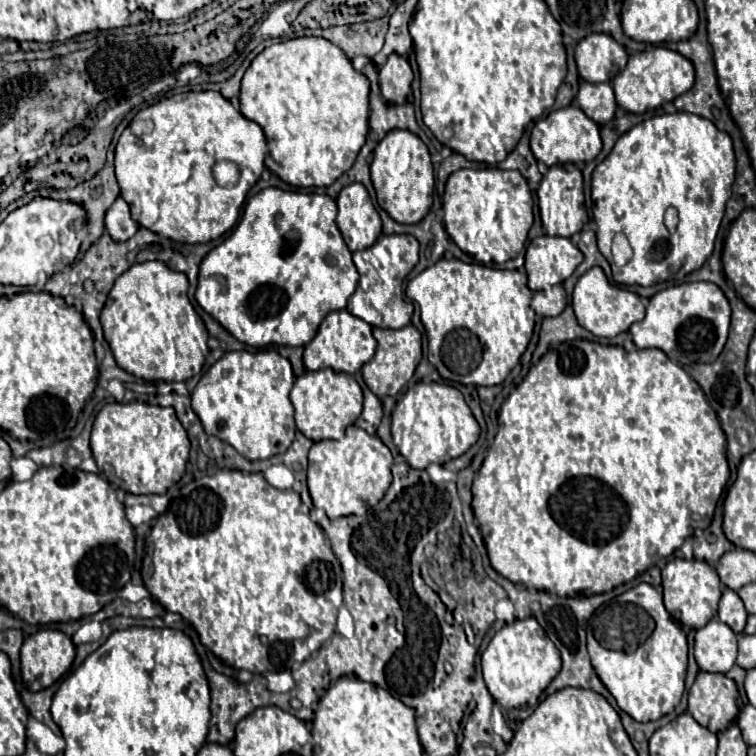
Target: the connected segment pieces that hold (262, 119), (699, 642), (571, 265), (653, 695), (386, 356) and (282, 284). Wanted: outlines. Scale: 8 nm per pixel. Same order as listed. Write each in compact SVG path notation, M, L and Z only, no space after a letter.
M298 37L266 47L250 63L240 87L240 113L264 129L268 159L264 161L284 183L292 187L328 187L346 173L368 133L368 79L354 71L342 49L322 37Z
M716 617L696 631L694 657L700 671L728 673L736 663L738 635Z
M540 235L530 241L526 249L528 287L540 291L568 279L582 263L584 255L566 237Z
M640 583L602 605L588 625L594 637L588 639L592 667L618 707L640 723L656 721L674 711L684 693L688 643L686 633L664 609L662 591L648 583Z
M406 325L396 331L394 329L372 329L372 335L378 347L376 347L376 355L362 367L364 383L376 397L396 395L406 385L406 381L412 377L422 357L422 335L416 331L414 325Z
M276 187L262 189L246 203L236 229L202 259L196 289L198 305L250 347L308 345L322 319L346 307L360 277L334 219L336 203L328 195L282 191Z

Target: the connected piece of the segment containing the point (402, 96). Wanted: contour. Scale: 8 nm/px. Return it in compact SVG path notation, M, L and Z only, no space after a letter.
M388 57L388 61L380 67L380 91L386 103L402 105L410 93L412 85L412 69L404 57Z

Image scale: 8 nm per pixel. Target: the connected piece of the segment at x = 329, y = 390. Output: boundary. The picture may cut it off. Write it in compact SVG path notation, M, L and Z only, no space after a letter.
M332 369L308 371L294 381L290 391L294 405L294 417L298 431L310 441L340 439L348 425L352 425L362 413L362 389L348 373L334 373Z

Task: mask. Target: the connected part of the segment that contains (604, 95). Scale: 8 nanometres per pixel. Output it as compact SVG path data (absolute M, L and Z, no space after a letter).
M580 83L580 91L576 95L580 109L598 125L610 121L616 111L616 99L610 83Z

